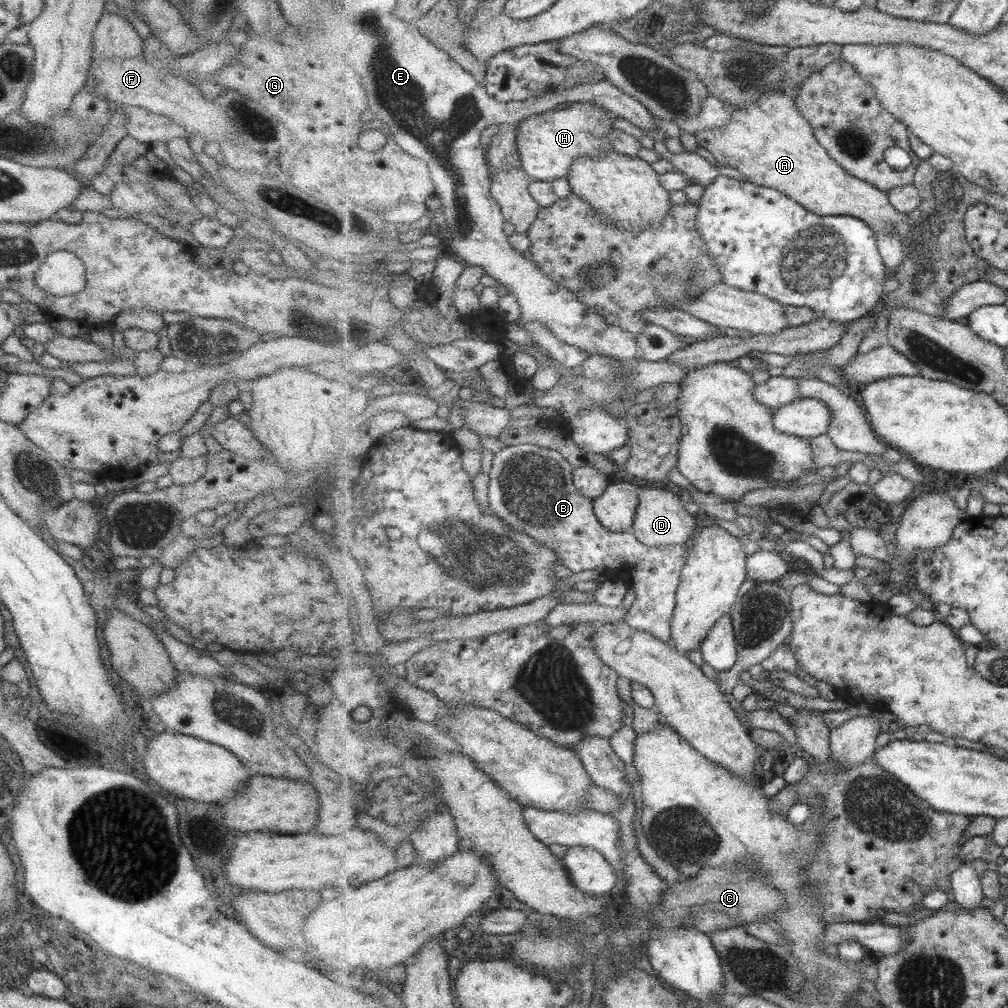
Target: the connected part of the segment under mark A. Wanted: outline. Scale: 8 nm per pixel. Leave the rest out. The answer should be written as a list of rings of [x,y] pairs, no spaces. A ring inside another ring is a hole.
[[[769,89],[757,100],[749,101],[744,107],[726,104],[732,113],[725,126],[719,128],[706,128],[694,134],[697,144],[705,148],[722,166],[736,168],[744,175],[744,180],[774,188],[785,196],[800,203],[809,212],[819,216],[849,215],[864,220],[876,233],[889,229],[900,234],[904,242],[910,237],[913,222],[905,221],[906,214],[897,212],[891,205],[889,191],[883,191],[856,176],[851,176],[829,153],[815,136],[812,124],[803,116],[797,106],[795,92],[776,91]]]

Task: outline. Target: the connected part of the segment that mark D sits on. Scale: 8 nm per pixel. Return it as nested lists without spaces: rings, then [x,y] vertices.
[[[648,484],[640,487],[640,503],[631,529],[641,544],[649,548],[661,548],[661,546],[681,546],[691,538],[693,531],[700,526],[695,515],[689,514],[679,496],[670,489]]]

